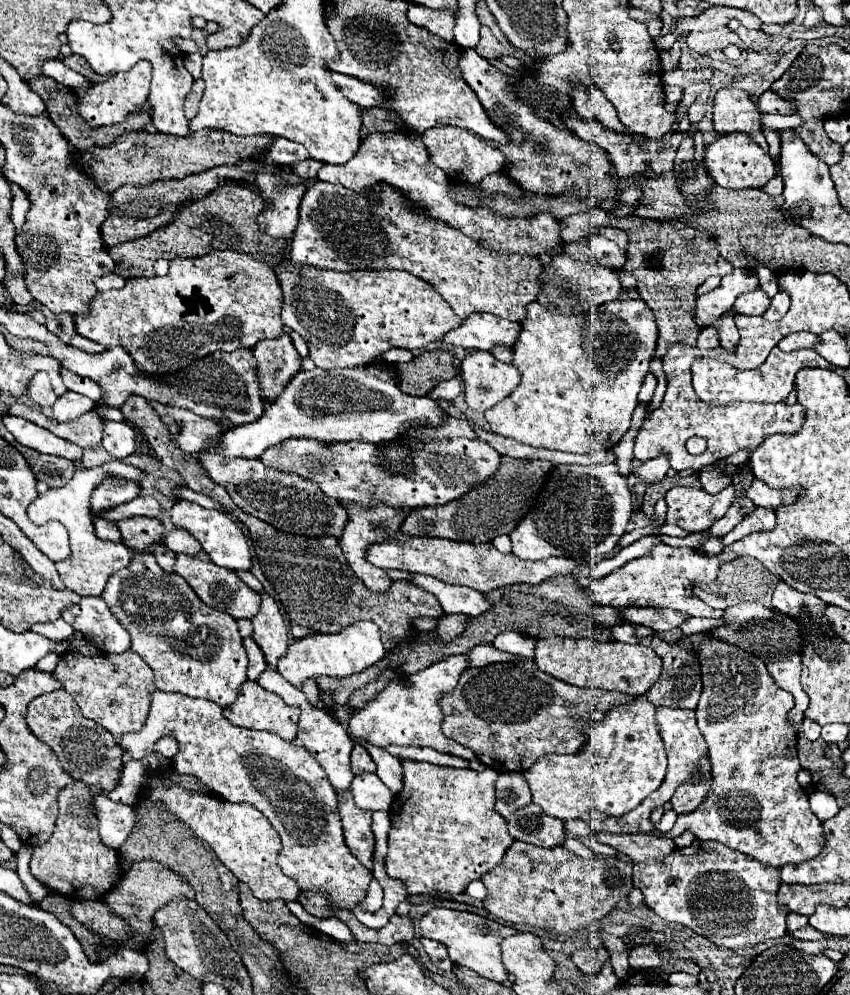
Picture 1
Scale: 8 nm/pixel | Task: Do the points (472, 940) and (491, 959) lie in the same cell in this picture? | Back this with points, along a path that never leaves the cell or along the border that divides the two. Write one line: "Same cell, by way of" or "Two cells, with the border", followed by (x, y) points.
Same cell, by way of (489, 959)

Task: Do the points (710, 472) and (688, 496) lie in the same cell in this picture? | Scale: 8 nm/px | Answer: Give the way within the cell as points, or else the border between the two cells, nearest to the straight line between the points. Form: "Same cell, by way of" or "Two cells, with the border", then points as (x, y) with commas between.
Two cells, with the border (702, 488), (710, 495), (717, 495), (728, 485), (732, 484)

